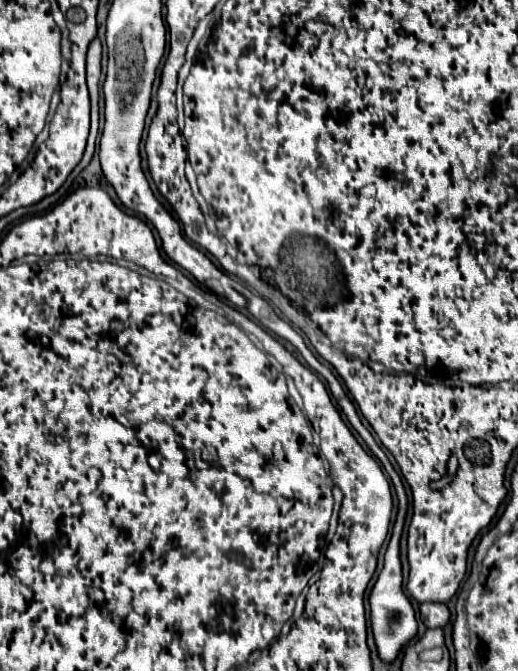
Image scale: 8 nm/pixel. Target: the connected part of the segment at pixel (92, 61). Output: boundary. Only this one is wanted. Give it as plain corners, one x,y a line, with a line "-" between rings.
93,39
89,45
89,51
87,51
87,87
89,87
89,97
91,97
91,129
89,129
85,155
83,155
83,161
79,163
77,171
81,171
87,165
87,161
93,157
93,145
95,145
97,127
99,127
99,107
97,107
99,75
101,75
101,41

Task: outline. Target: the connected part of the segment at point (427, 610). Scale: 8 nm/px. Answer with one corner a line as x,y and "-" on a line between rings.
423,603
421,605
421,621
429,627
445,627
449,621
449,609
443,603

